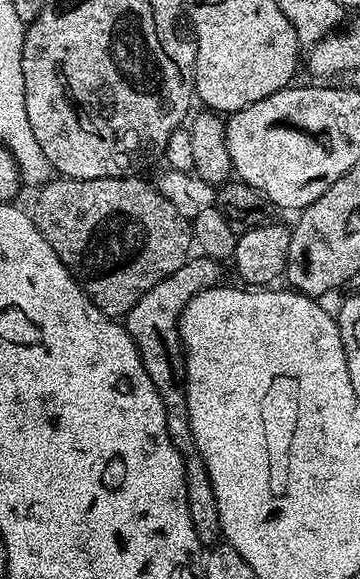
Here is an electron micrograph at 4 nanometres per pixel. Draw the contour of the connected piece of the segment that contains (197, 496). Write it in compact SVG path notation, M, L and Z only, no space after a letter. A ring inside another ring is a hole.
M201 254L187 259L168 278L161 280L132 310L124 317L124 327L132 342L138 347L140 358L144 362L144 370L148 370L148 378L152 378L152 386L160 394L164 402L164 414L168 426L168 438L172 446L182 455L186 467L186 485L188 486L188 510L192 514L192 526L196 526L196 538L199 545L213 546L219 543L222 527L220 526L220 510L216 510L216 494L212 494L212 482L208 478L208 470L200 458L198 448L192 438L192 426L188 422L188 402L183 391L186 379L186 357L182 350L182 340L178 336L178 319L182 317L184 306L202 291L219 283L219 261Z

